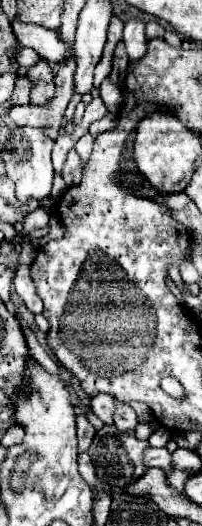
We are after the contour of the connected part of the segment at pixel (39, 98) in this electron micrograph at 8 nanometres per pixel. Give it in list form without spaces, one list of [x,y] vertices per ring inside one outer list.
[[[34,82],[32,84],[32,104],[38,106],[46,106],[50,104],[50,100],[54,98],[54,84],[46,84],[46,82]]]

